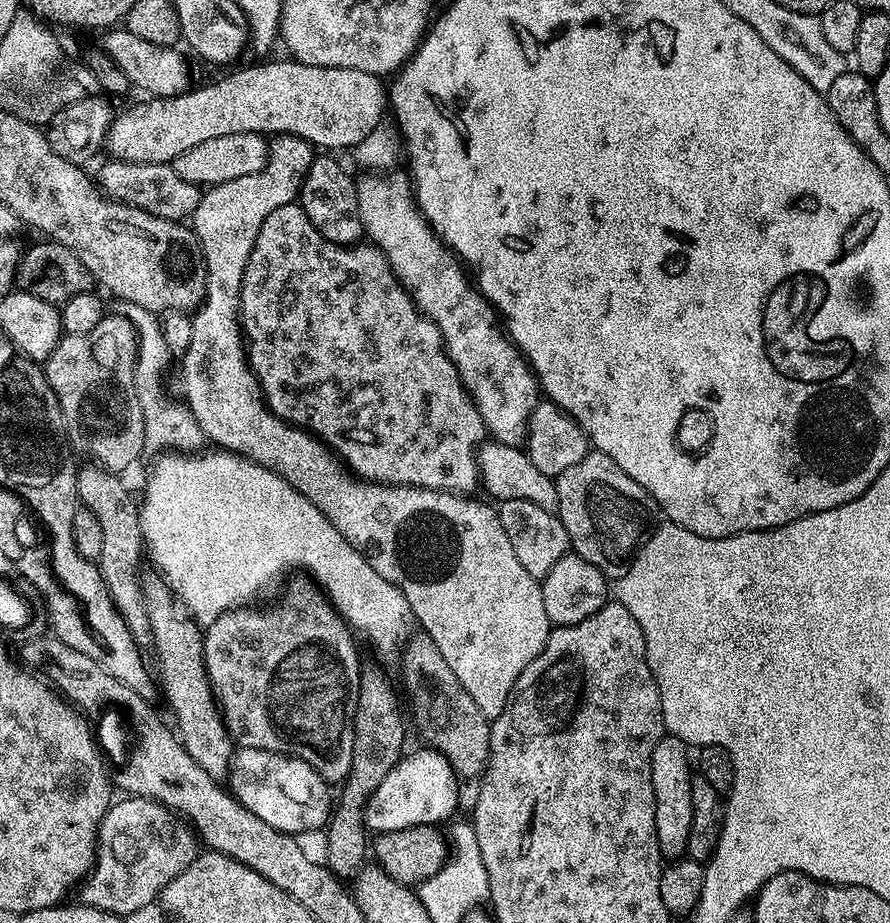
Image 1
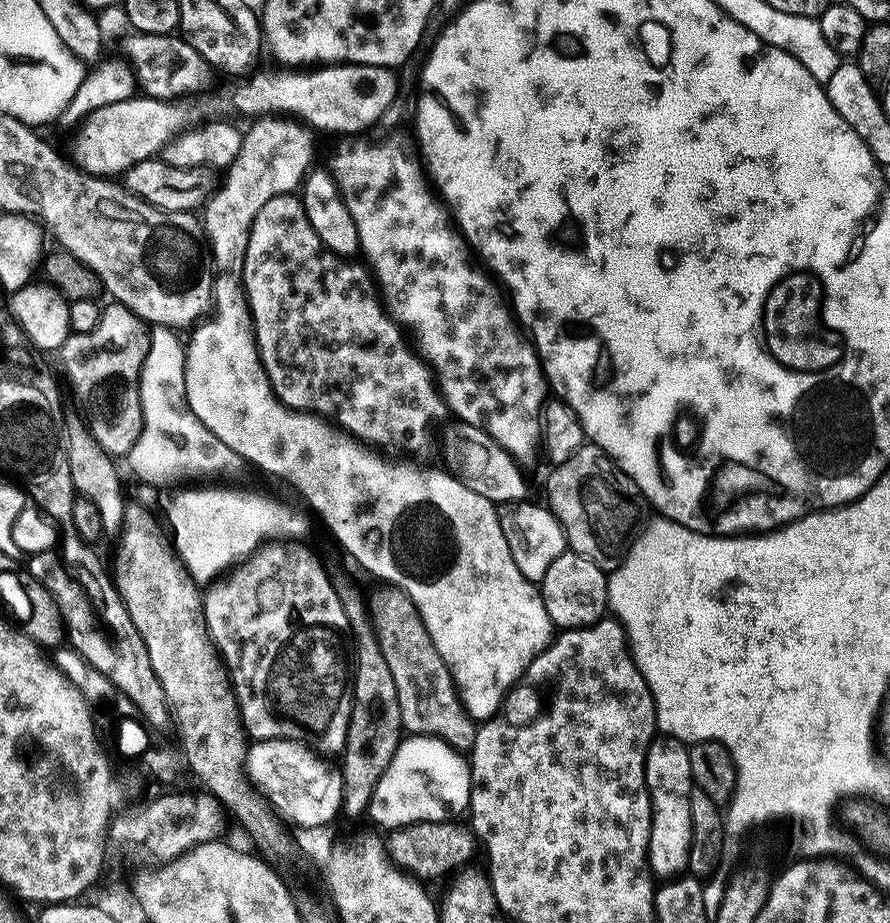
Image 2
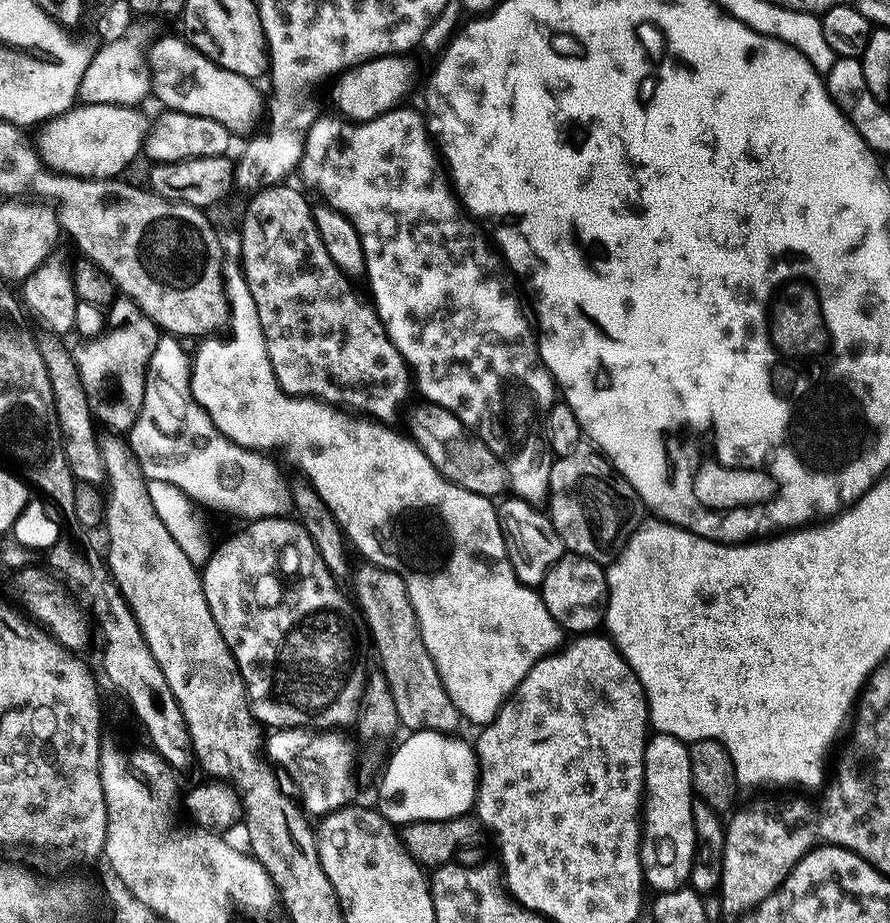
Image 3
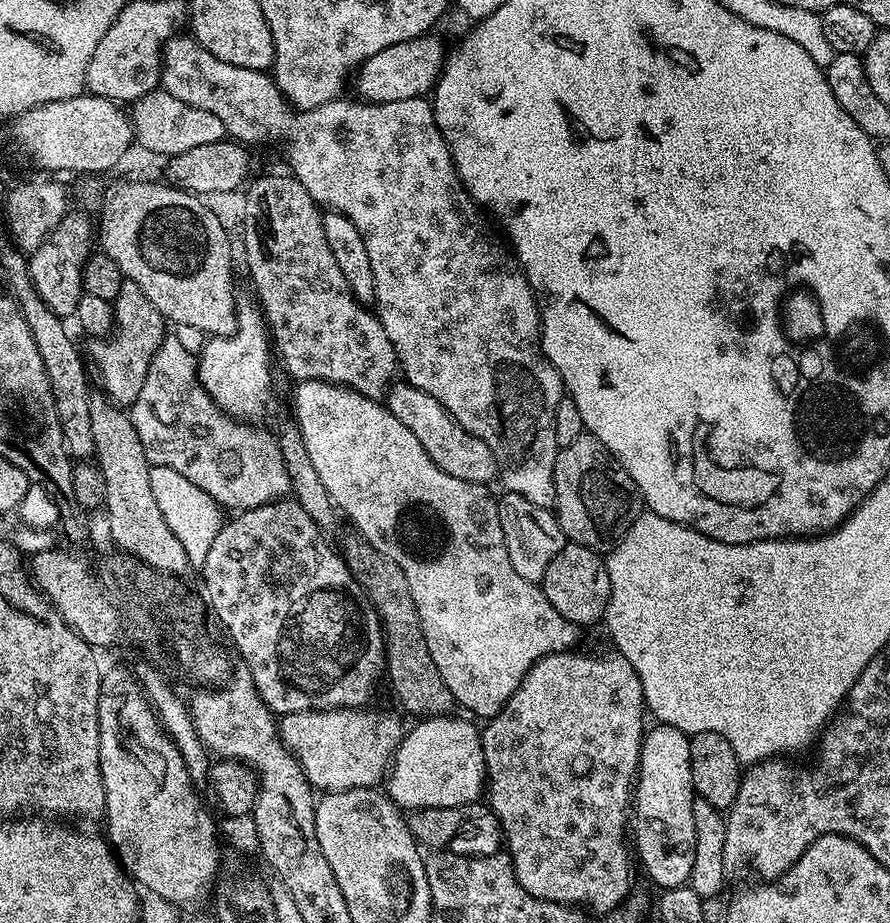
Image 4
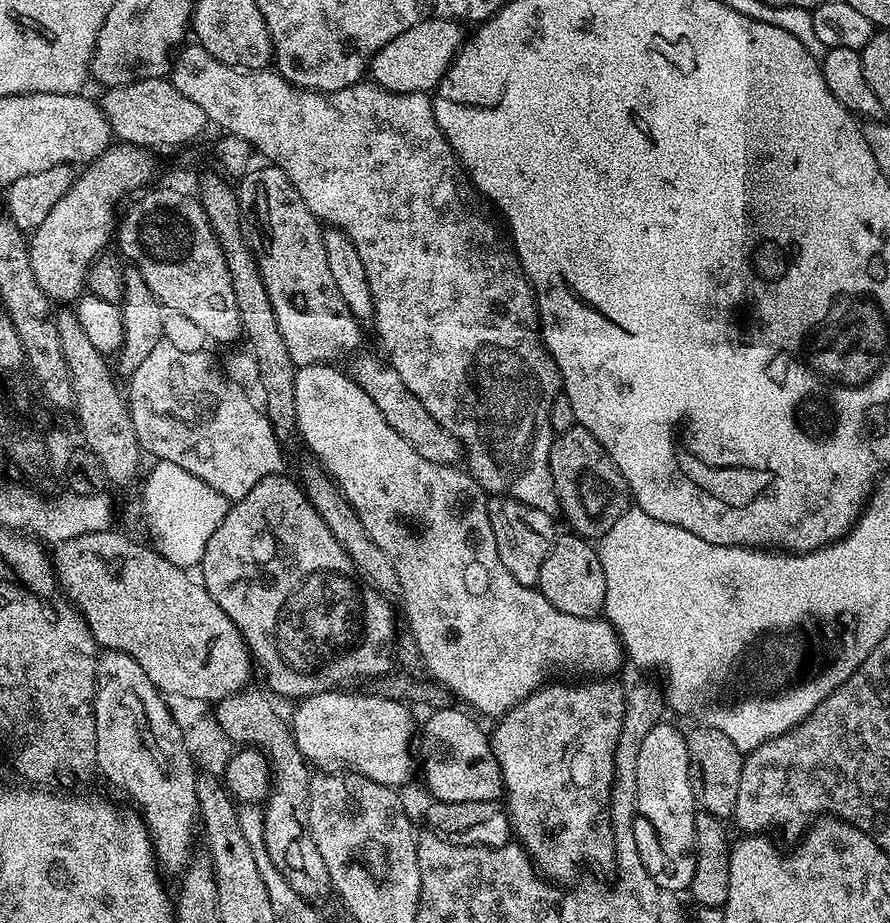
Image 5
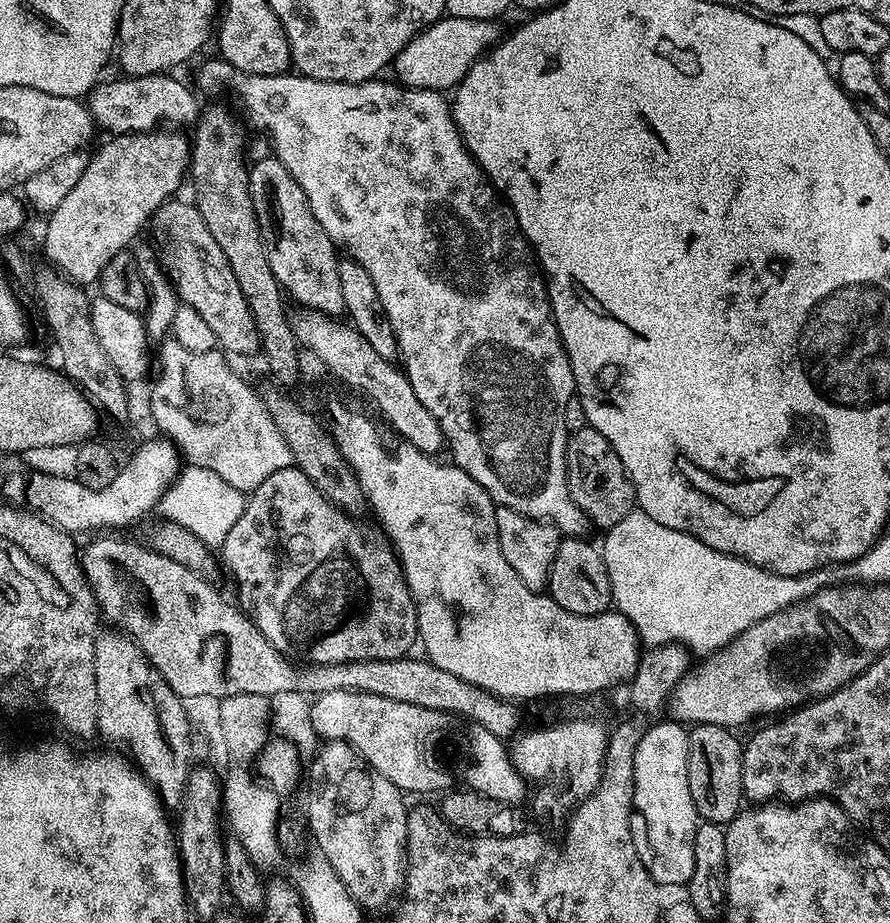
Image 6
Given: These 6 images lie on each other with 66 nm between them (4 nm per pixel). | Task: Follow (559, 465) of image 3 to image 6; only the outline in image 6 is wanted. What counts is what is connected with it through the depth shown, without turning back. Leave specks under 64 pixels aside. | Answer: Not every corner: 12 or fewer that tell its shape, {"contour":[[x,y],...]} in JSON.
{"contour":[[598,430],[566,446],[568,489],[589,521],[613,528],[632,481]]}

